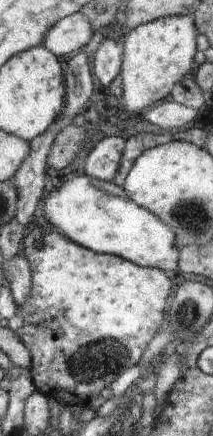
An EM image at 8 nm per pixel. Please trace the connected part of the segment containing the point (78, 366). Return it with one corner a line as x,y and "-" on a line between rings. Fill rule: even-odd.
58,231
43,232
41,242
37,242
35,232
26,232
21,253
31,266
32,288
27,300
18,307
23,325
16,333
31,355
29,372
33,384
59,403
87,405
89,400
109,388
117,376
141,360
155,333
166,321
165,308
173,284
161,269
137,266
120,256
93,252

